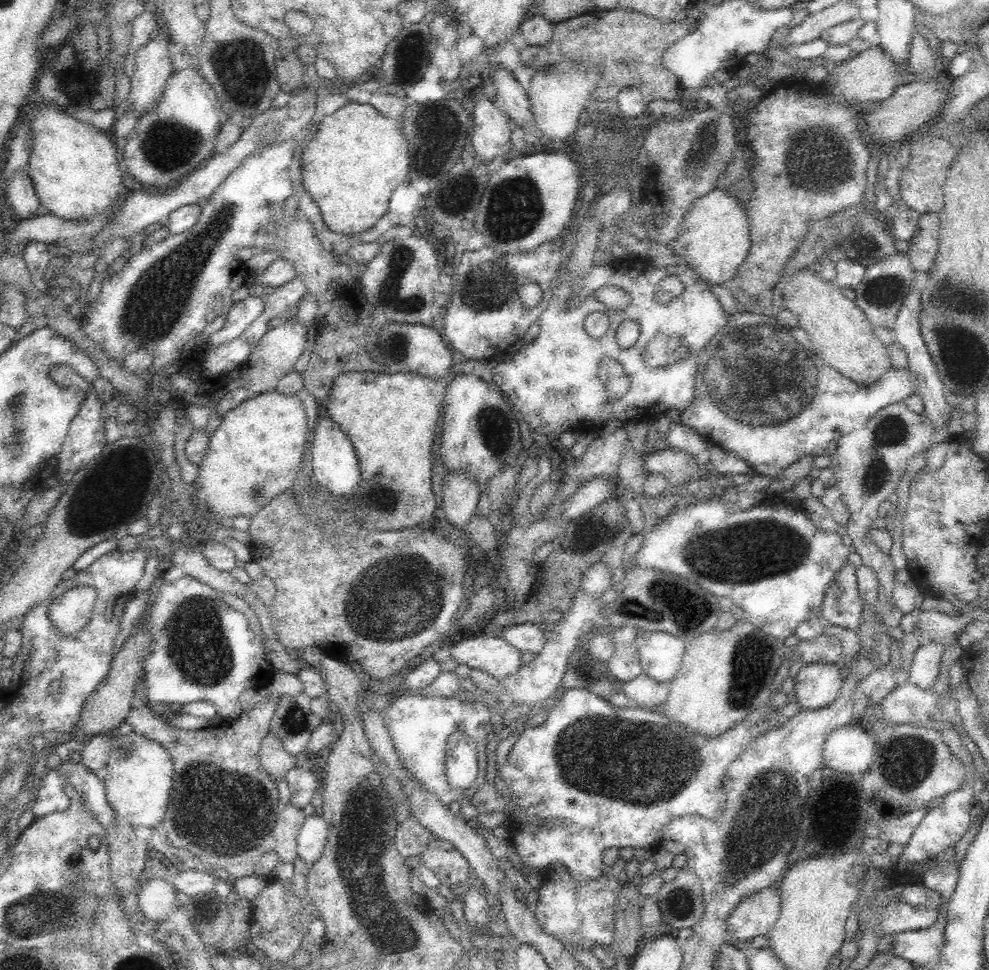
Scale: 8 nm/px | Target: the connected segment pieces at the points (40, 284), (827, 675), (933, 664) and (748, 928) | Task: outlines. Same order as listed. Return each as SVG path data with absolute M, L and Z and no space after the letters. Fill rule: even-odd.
M32 242L24 250L23 260L27 265L28 271L32 274L32 283L34 288L41 295L52 286L52 281L46 279L45 272L50 266L52 253L48 252L47 245L44 242Z
M812 663L799 668L793 677L797 702L803 710L817 710L836 700L842 688L845 665Z
M923 640L913 654L906 678L924 690L930 690L938 679L941 656L945 652L945 647L940 643Z
M777 885L770 886L770 888L759 890L749 897L746 897L742 902L739 902L735 909L732 910L730 916L727 918L727 931L732 938L738 940L753 940L760 934L768 934L778 920L781 912L781 896Z

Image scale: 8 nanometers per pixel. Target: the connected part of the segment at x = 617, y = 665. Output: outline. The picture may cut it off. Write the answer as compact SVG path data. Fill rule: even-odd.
M632 625L613 630L614 652L607 660L610 674L618 684L623 684L643 673L637 653L637 629Z

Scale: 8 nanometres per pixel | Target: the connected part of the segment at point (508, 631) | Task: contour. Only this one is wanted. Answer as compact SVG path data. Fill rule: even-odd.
M522 622L522 624L512 624L502 628L501 636L510 646L515 646L520 652L532 652L538 654L543 649L547 640L544 637L544 624L532 624L530 622Z

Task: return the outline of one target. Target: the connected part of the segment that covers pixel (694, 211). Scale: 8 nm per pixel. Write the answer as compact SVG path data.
M714 188L712 192L697 198L692 203L684 215L680 236L670 250L711 286L736 281L737 271L747 258L750 246L750 224L746 208L739 198Z

